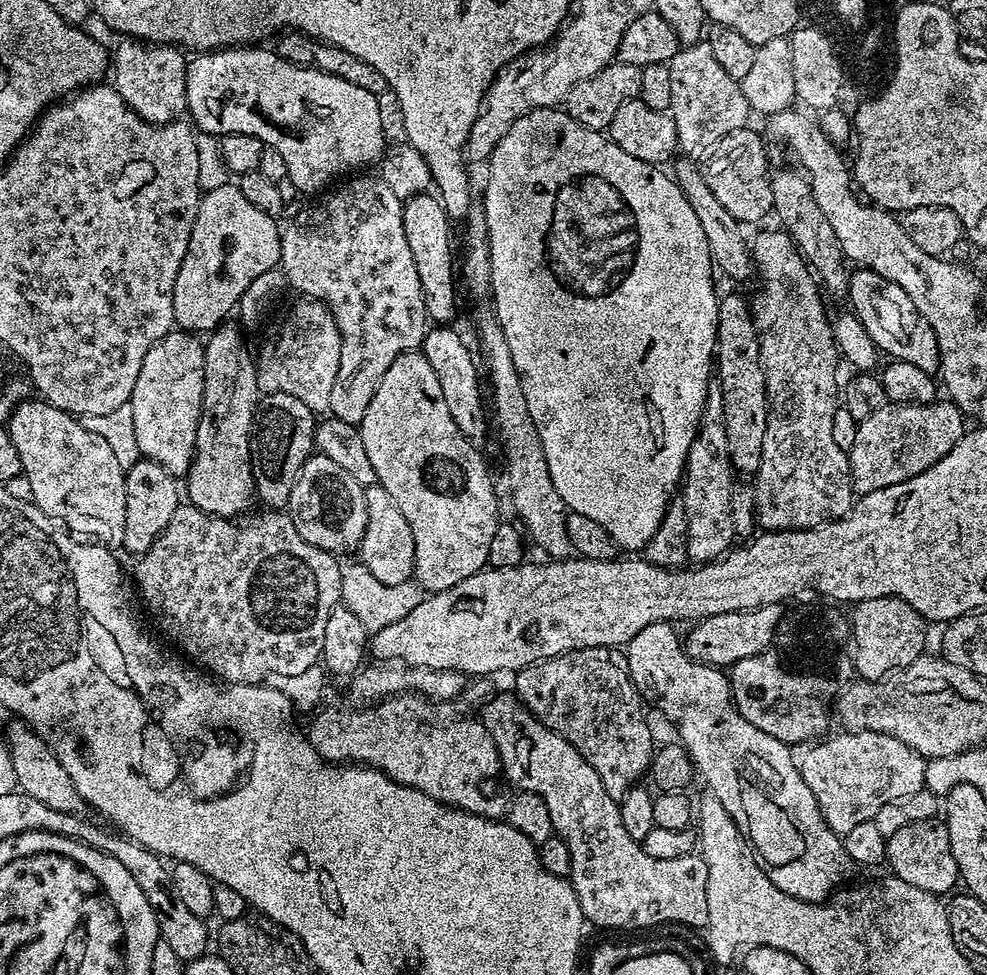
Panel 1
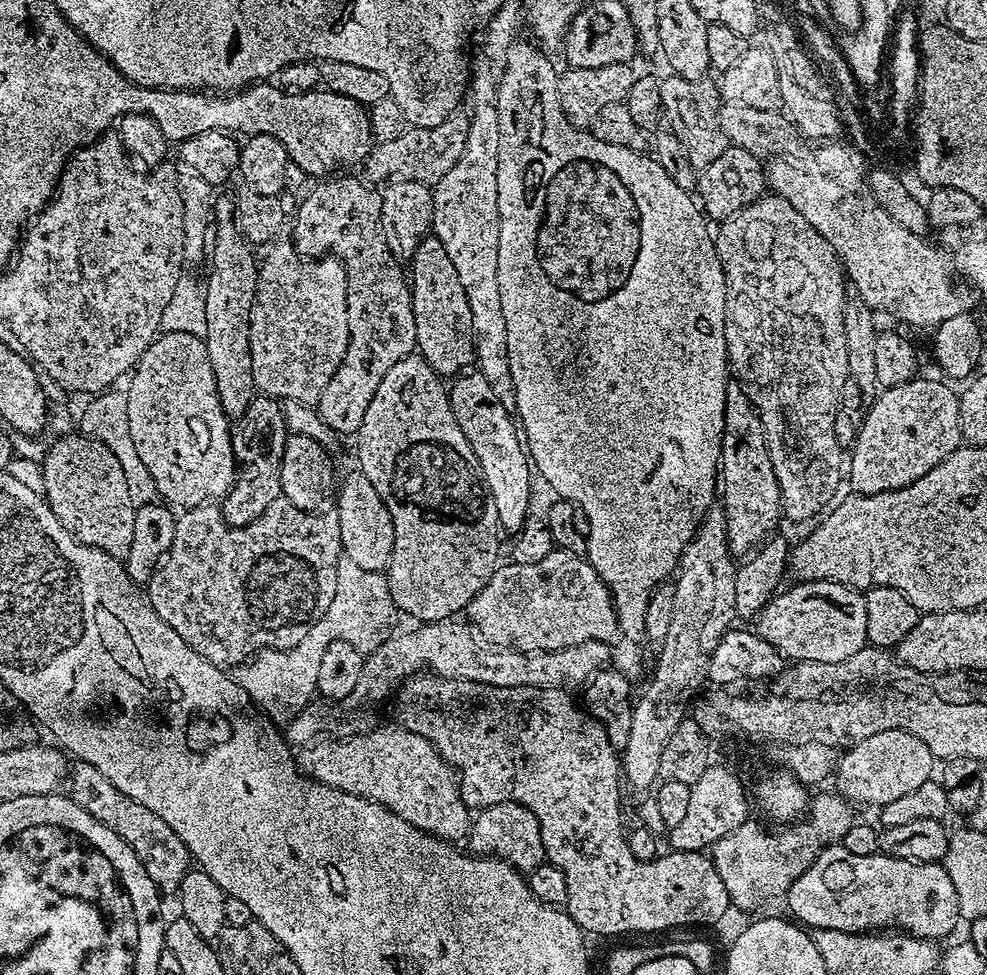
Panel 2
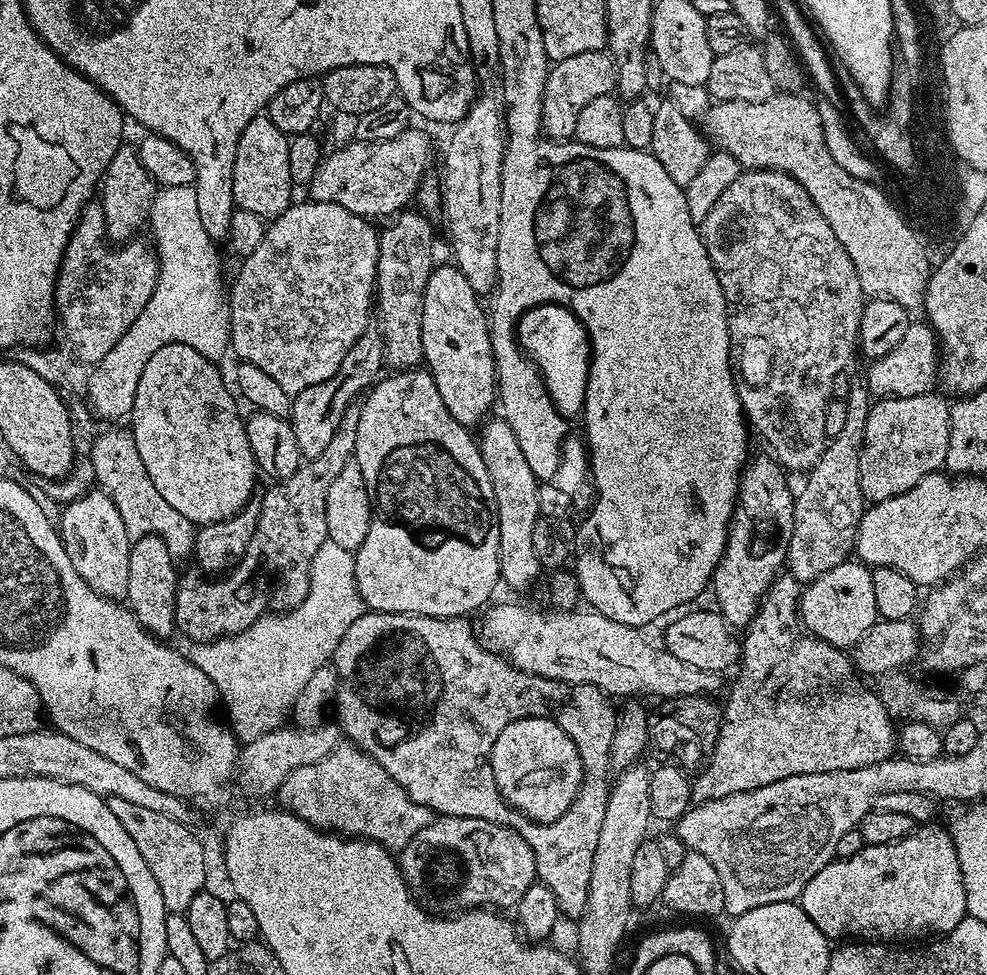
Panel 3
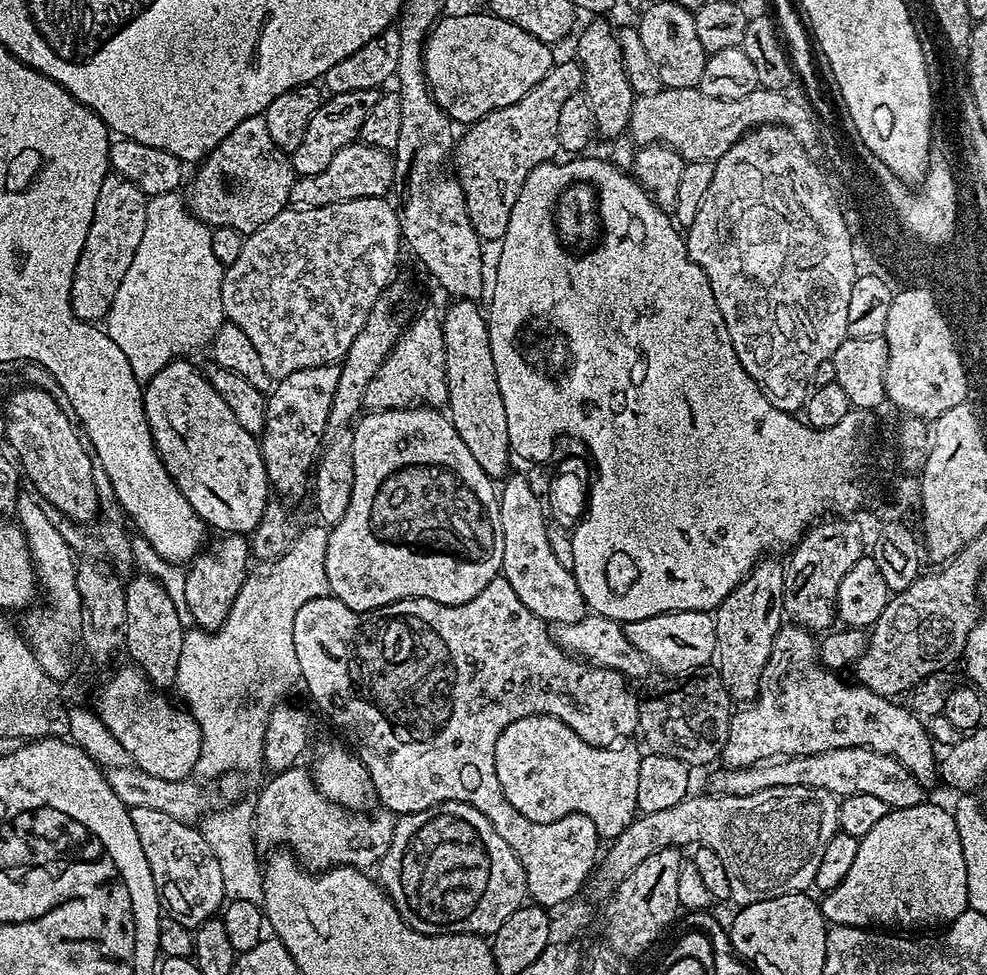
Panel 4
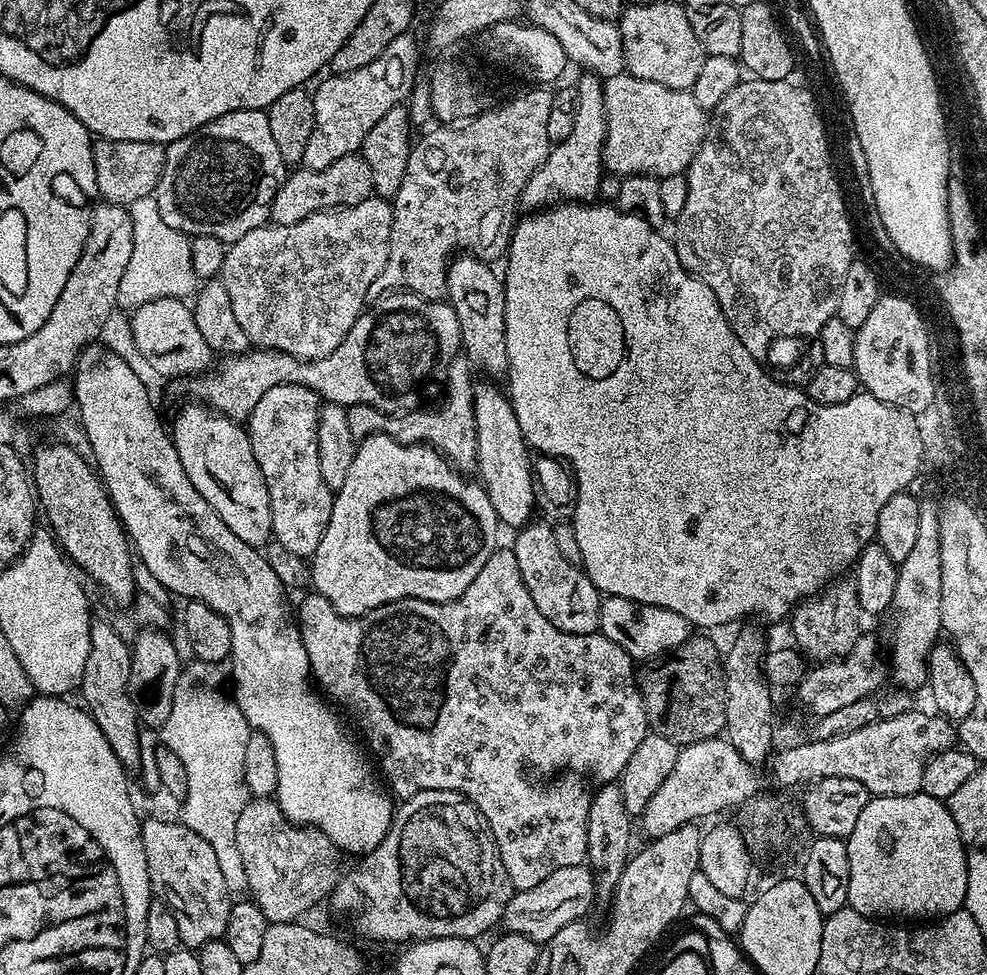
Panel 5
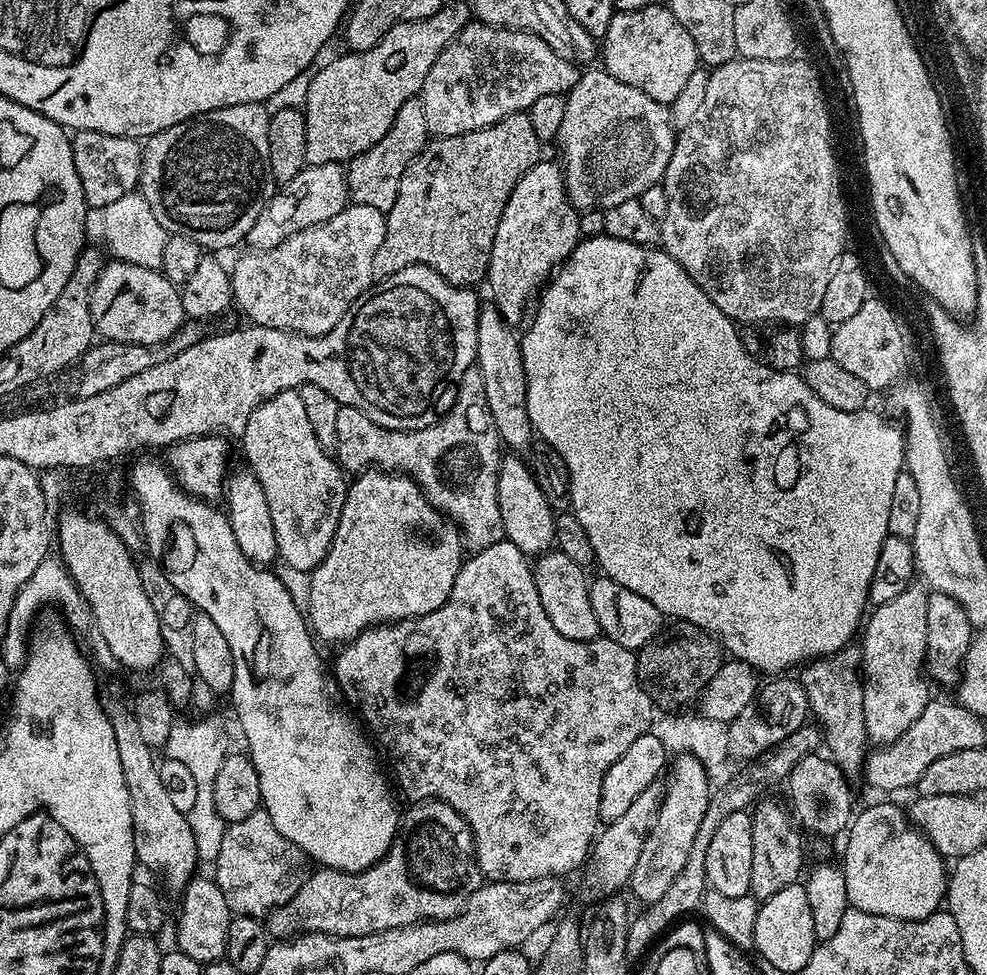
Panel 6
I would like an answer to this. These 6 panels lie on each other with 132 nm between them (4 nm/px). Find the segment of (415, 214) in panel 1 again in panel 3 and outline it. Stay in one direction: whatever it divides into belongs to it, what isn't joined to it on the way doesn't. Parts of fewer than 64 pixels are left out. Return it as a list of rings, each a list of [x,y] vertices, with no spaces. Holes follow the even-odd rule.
[[[451,263],[433,267],[430,278],[426,282],[424,301],[422,302],[422,348],[424,350],[423,363],[427,371],[431,372],[434,382],[438,386],[438,394],[442,394],[442,402],[450,414],[462,427],[469,430],[483,425],[488,412],[498,400],[498,381],[496,378],[496,363],[494,350],[490,342],[490,316],[480,305],[481,297],[466,282],[457,268]]]

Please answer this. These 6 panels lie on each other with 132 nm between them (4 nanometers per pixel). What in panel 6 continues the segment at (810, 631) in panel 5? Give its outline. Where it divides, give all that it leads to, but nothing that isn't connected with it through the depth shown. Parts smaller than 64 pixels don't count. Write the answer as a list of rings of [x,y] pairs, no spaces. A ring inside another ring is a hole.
[[[850,642],[844,648],[821,656],[803,665],[802,683],[806,690],[808,707],[822,733],[822,744],[827,755],[849,778],[863,773],[864,762],[870,751],[864,713],[864,681],[862,679],[862,648]]]

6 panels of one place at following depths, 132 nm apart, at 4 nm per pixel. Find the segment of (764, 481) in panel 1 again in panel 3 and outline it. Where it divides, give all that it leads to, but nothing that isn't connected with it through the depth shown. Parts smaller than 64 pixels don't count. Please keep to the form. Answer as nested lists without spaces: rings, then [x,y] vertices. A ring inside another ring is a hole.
[[[744,170],[734,182],[730,182],[729,188],[714,202],[714,210],[706,214],[706,218],[698,226],[700,237],[708,251],[710,262],[716,271],[718,282],[722,286],[722,294],[728,303],[728,354],[732,371],[738,377],[739,383],[743,386],[737,387],[736,393],[740,399],[740,404],[744,407],[744,414],[747,423],[769,444],[771,455],[777,464],[785,470],[803,473],[810,470],[818,462],[818,458],[824,453],[826,437],[826,406],[828,401],[833,399],[832,387],[836,384],[836,379],[840,376],[840,371],[852,360],[852,352],[857,351],[858,337],[860,334],[860,315],[866,303],[866,297],[862,286],[858,282],[858,276],[854,270],[854,264],[850,262],[850,256],[834,238],[834,230],[830,230],[830,222],[822,218],[818,206],[806,194],[806,190],[797,180],[786,175],[784,172],[774,172],[771,170]]]

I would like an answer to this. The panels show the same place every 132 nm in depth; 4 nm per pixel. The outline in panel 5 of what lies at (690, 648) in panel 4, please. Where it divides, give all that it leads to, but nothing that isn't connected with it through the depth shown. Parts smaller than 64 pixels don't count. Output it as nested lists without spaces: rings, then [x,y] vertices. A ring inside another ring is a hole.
[[[604,596],[600,602],[598,631],[601,636],[610,638],[610,642],[618,642],[618,646],[622,646],[622,650],[626,650],[626,654],[630,654],[633,661],[651,662],[682,646],[682,642],[686,642],[693,635],[694,628],[686,618],[682,618],[682,614],[674,614],[674,610],[669,608],[634,602],[630,598]]]

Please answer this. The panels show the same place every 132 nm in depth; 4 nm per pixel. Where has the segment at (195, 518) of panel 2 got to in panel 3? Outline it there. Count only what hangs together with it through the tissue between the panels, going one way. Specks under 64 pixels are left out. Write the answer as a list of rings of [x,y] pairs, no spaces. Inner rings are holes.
[[[353,402],[353,404],[344,411],[342,422],[338,426],[334,438],[330,438],[330,443],[326,446],[326,450],[322,450],[322,454],[318,454],[318,458],[314,458],[313,460],[305,459],[293,476],[273,483],[273,488],[270,489],[265,496],[261,495],[259,497],[260,513],[258,514],[258,526],[254,530],[254,538],[250,538],[250,546],[246,546],[246,554],[236,563],[235,568],[231,569],[227,574],[221,575],[219,578],[205,578],[200,574],[195,574],[196,576],[181,575],[179,577],[178,587],[176,589],[176,627],[179,635],[189,636],[189,641],[192,642],[207,642],[210,640],[218,640],[222,636],[233,636],[235,632],[241,632],[249,628],[259,616],[265,615],[269,610],[291,610],[304,601],[308,593],[308,587],[310,586],[308,568],[312,564],[314,554],[318,554],[318,546],[322,546],[322,542],[326,542],[329,539],[328,531],[326,530],[326,490],[330,490],[330,482],[334,482],[334,478],[338,478],[342,466],[346,466],[346,462],[353,460],[356,455],[356,435],[358,434],[359,417],[360,404]]]

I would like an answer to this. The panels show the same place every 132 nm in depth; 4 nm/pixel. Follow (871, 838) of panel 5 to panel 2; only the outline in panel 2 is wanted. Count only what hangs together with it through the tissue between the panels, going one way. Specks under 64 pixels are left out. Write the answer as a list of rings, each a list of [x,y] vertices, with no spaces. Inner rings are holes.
[[[839,846],[820,849],[815,862],[788,888],[787,900],[791,915],[812,930],[825,928],[869,934],[899,930],[920,940],[940,942],[962,920],[958,894],[943,863],[920,864],[917,860],[883,854],[850,854],[850,850]]]

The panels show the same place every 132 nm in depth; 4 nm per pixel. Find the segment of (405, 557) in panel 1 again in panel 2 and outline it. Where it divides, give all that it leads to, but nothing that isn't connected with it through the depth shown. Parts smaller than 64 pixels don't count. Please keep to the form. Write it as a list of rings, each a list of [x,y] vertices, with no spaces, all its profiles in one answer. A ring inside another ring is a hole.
[[[359,470],[346,473],[344,481],[341,484],[339,481],[335,500],[334,511],[338,514],[338,530],[343,555],[350,562],[358,562],[362,570],[383,573],[394,546],[392,515],[387,503],[380,497],[378,490],[374,490],[370,478],[366,478],[366,474]]]

